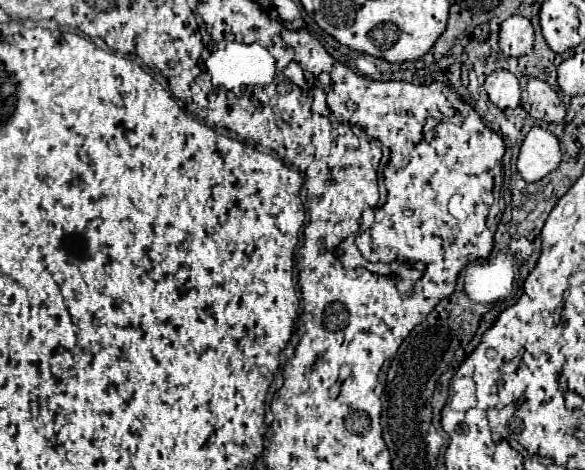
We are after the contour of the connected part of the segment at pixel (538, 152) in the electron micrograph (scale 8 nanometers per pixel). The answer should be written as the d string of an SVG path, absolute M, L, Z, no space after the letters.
M536 125L522 141L518 155L518 173L528 183L540 181L560 165L560 157L562 153L558 137L552 131Z

